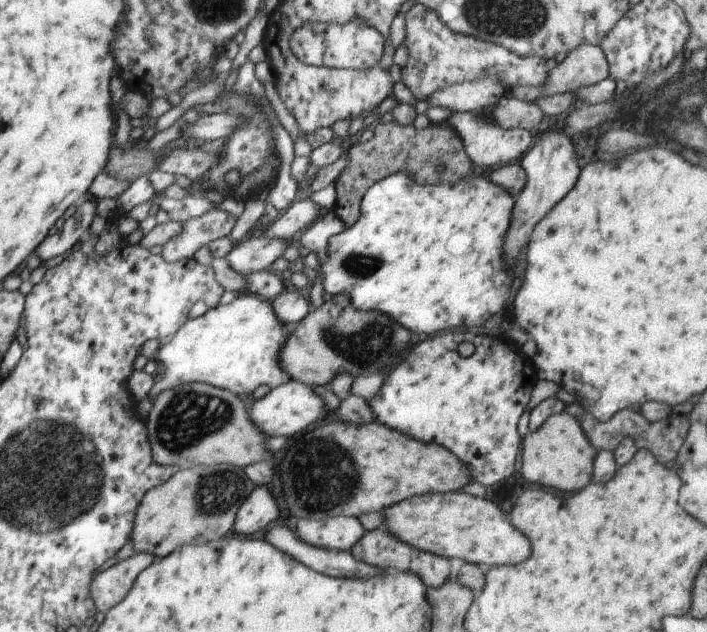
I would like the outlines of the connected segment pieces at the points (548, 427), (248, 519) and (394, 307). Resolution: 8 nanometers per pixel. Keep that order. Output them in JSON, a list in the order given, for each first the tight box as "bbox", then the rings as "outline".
[{"bbox":[520,413,598,490],"outline":[[[554,413],[536,430],[528,432],[522,441],[522,466],[520,474],[532,482],[546,488],[558,490],[578,490],[590,482],[593,464],[598,449],[586,438],[580,422],[568,413]]]},{"bbox":[232,486,280,537],"outline":[[[255,486],[240,505],[232,531],[247,537],[262,535],[270,522],[280,518],[276,504],[268,487]]]},{"bbox":[320,172,517,334],"outline":[[[405,172],[392,173],[388,178],[384,178],[373,184],[370,190],[362,197],[360,216],[354,223],[354,226],[345,228],[342,232],[329,238],[327,257],[321,259],[320,274],[322,274],[322,284],[325,292],[328,294],[338,295],[346,294],[354,308],[358,310],[378,310],[386,316],[390,316],[392,320],[396,320],[400,326],[404,326],[410,332],[416,334],[434,334],[440,330],[448,330],[448,328],[482,328],[486,326],[486,322],[496,313],[504,308],[507,299],[509,298],[513,280],[517,276],[506,270],[504,264],[504,256],[502,256],[502,246],[510,228],[510,220],[512,220],[512,211],[515,205],[514,196],[508,194],[502,186],[494,184],[489,178],[482,176],[467,176],[465,179],[458,180],[454,184],[438,184],[424,185],[416,184],[412,175]]]}]

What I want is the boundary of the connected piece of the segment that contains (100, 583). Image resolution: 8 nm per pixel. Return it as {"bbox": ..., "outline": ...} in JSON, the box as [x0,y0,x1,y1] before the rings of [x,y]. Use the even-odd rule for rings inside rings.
{"bbox":[91,552,156,616],"outline":[[[135,552],[130,558],[99,572],[91,582],[91,596],[100,616],[120,604],[138,575],[155,561],[156,557],[150,552]]]}

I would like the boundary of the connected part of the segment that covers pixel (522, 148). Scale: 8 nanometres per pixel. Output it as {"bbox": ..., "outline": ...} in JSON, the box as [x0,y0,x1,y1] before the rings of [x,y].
{"bbox":[448,111,535,168],"outline":[[[480,111],[454,114],[448,118],[449,124],[461,136],[468,158],[480,168],[493,168],[500,164],[514,162],[522,154],[529,150],[535,141],[535,133],[522,129],[498,128],[492,122],[486,122],[486,116],[482,116]]]}

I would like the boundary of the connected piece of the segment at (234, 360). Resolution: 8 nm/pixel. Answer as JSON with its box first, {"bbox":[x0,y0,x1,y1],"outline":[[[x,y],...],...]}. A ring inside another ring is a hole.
{"bbox":[155,293,291,396],"outline":[[[252,293],[241,295],[237,295],[230,304],[218,305],[194,320],[187,320],[173,337],[163,341],[155,359],[166,366],[166,374],[162,383],[156,385],[155,391],[159,391],[161,387],[169,389],[180,384],[204,383],[240,396],[253,393],[258,386],[273,389],[291,380],[290,374],[280,368],[280,350],[288,340],[291,330],[276,318],[272,300],[263,299]]]}

